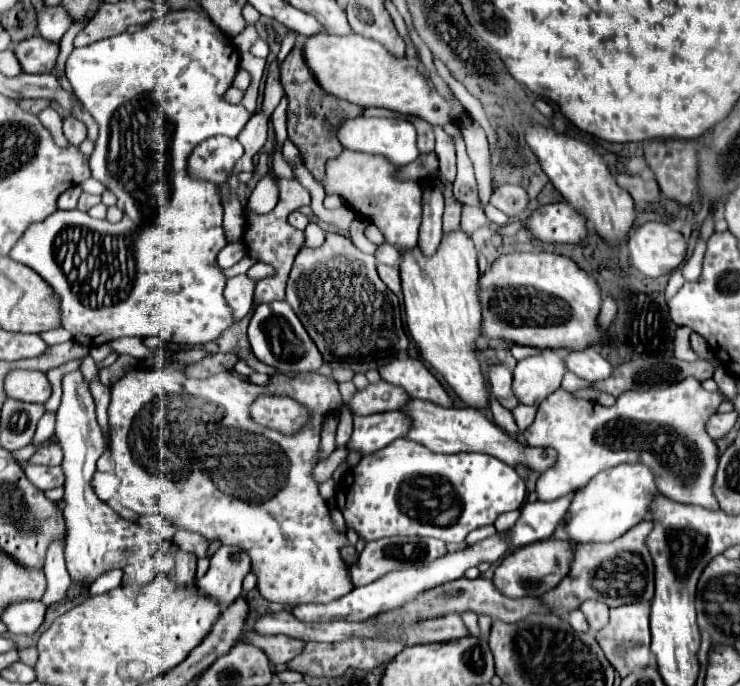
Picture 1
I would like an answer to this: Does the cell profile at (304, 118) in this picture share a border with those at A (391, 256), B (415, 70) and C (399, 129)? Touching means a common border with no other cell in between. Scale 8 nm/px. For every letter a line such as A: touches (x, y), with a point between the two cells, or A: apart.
A: apart
B: touches (321, 85)
C: touches (340, 126)

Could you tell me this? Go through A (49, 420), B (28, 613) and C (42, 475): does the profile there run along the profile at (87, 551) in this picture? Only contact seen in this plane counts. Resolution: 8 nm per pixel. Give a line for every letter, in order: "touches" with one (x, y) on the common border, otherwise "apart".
A: touches (55, 423)
B: apart
C: touches (63, 474)

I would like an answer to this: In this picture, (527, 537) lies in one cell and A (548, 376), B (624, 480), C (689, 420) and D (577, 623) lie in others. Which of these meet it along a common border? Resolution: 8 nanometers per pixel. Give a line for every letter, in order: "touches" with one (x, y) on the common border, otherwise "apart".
A: apart
B: touches (565, 515)
C: touches (556, 498)
D: apart

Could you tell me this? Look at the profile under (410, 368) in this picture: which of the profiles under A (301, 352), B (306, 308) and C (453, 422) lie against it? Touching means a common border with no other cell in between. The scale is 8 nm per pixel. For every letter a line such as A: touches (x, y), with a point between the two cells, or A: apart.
A: apart
B: touches (393, 359)
C: touches (431, 402)

